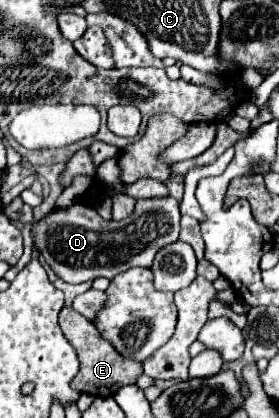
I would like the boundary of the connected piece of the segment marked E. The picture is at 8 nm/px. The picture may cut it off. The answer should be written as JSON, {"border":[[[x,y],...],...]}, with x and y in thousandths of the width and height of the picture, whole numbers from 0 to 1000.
{"border":[[[226,734],[219,739],[219,749],[211,749],[211,778],[219,778],[226,797],[240,801],[240,811],[254,816],[254,825],[269,830],[269,840],[283,849],[283,864],[290,864],[290,888],[254,911],[254,931],[283,931],[290,940],[312,940],[312,935],[319,940],[355,940],[341,950],[369,950],[376,940],[412,940],[434,921],[484,916],[484,907],[513,892],[505,868],[491,868],[477,859],[434,854],[405,835],[405,825],[355,801],[355,792],[341,787],[341,778],[319,763],[305,763],[290,749],[262,744],[254,734]]]}

